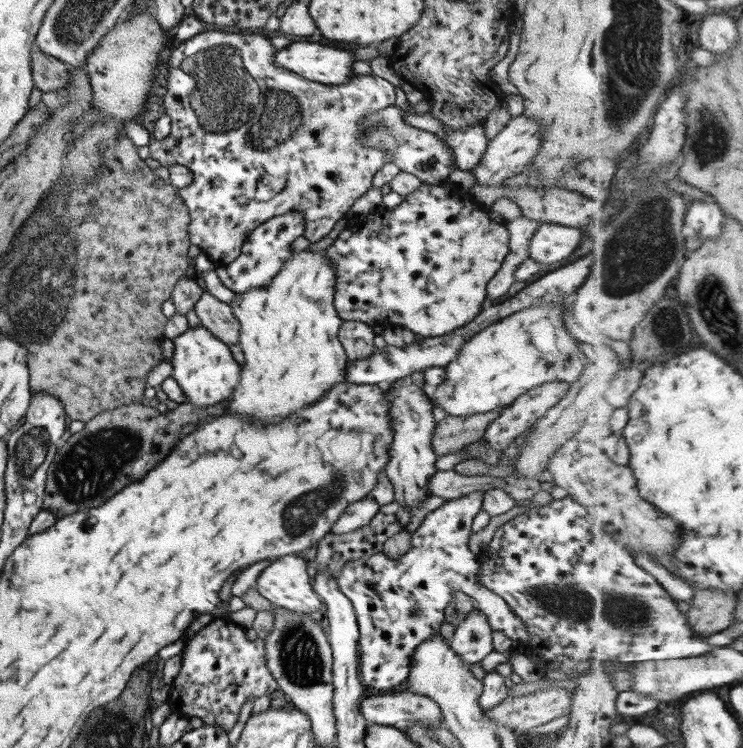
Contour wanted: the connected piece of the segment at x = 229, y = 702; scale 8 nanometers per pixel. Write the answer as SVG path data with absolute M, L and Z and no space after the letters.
M228 616L213 618L188 635L182 648L179 672L172 680L166 703L179 718L199 718L203 725L220 726L229 732L239 716L243 702L278 689L266 667L264 641L245 637L245 628Z

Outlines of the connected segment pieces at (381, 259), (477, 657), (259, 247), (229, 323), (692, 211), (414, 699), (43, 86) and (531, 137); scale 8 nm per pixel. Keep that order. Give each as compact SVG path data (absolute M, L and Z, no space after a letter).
M420 185L409 194L403 196L399 205L391 208L378 208L373 213L360 216L361 224L357 228L345 227L334 241L324 250L324 255L330 260L329 266L333 268L333 278L335 278L335 289L333 289L333 308L335 314L343 321L361 321L368 325L380 324L384 327L399 326L409 330L421 338L444 337L445 334L464 326L467 322L473 320L481 312L481 303L485 301L485 286L489 280L499 271L501 263L508 253L509 233L504 224L496 223L489 218L486 209L482 209L473 202L469 202L469 197L465 194L457 196L453 192L447 194L447 190L437 185Z
M473 605L460 625L454 628L449 646L467 666L479 663L486 654L493 651L491 631L485 615L477 605Z
M289 211L269 218L248 235L233 262L225 267L217 267L214 271L217 273L221 284L235 294L241 294L241 292L251 288L265 286L277 274L277 271L281 270L283 263L288 261L289 255L293 253L289 248L291 242L303 233L304 218L299 211Z
M207 292L193 306L200 323L214 338L225 345L237 345L239 339L238 320L233 316L228 304L219 302Z
M708 196L689 205L686 222L701 238L717 238L724 226L725 212L720 204Z
M407 691L362 697L360 711L367 726L401 726L410 720L437 726L442 723L441 709L435 702L426 696Z
M32 46L30 52L30 68L32 83L41 92L59 91L66 87L70 74L63 63L55 60L50 54L42 53Z
M523 115L511 117L507 124L488 141L479 164L469 171L475 176L476 184L483 186L497 185L505 178L525 170L540 149L541 141L542 128L539 121Z

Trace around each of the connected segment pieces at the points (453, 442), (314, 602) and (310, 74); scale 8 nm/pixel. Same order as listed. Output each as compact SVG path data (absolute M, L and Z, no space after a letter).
M495 408L489 413L473 414L473 416L440 415L430 440L431 448L436 456L457 452L482 439L486 426L491 424L502 408Z
M287 554L272 560L256 578L255 590L265 600L274 606L280 606L287 610L307 615L317 616L321 600L311 591L311 582L307 578L307 566L305 561L297 554Z
M307 39L301 41L290 42L289 45L281 49L275 49L273 64L279 68L285 68L306 78L307 80L322 84L322 85L339 85L345 84L354 72L351 71L354 58L351 52L346 50L337 50L337 48L327 48L321 44L315 44Z

